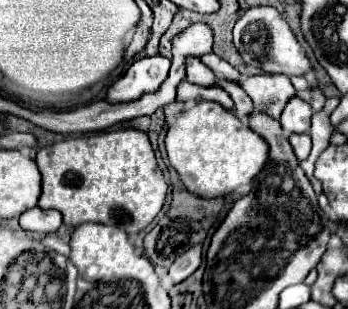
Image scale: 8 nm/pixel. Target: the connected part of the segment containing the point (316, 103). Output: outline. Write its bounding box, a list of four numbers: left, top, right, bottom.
[297,88,325,112]

